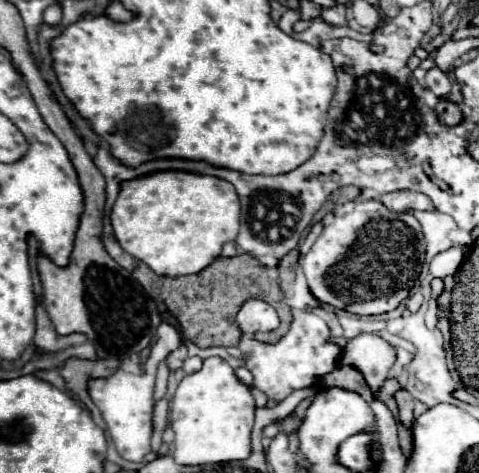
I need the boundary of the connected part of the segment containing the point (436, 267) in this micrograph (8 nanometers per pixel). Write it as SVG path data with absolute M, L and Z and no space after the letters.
M447 249L437 253L431 263L429 263L429 273L433 277L447 277L447 275L455 275L455 271L459 271L459 263L463 263L463 251L461 249Z

